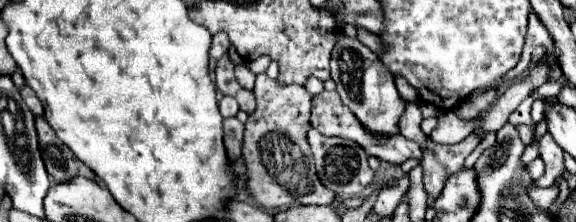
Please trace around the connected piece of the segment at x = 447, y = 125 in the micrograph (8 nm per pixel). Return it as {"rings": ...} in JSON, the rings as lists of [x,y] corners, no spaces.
{"rings":[[[452,110],[440,112],[438,114],[438,128],[432,130],[430,140],[434,140],[436,144],[458,144],[460,140],[464,140],[466,136],[470,136],[476,130],[478,122],[480,122],[478,118],[464,122]]]}

